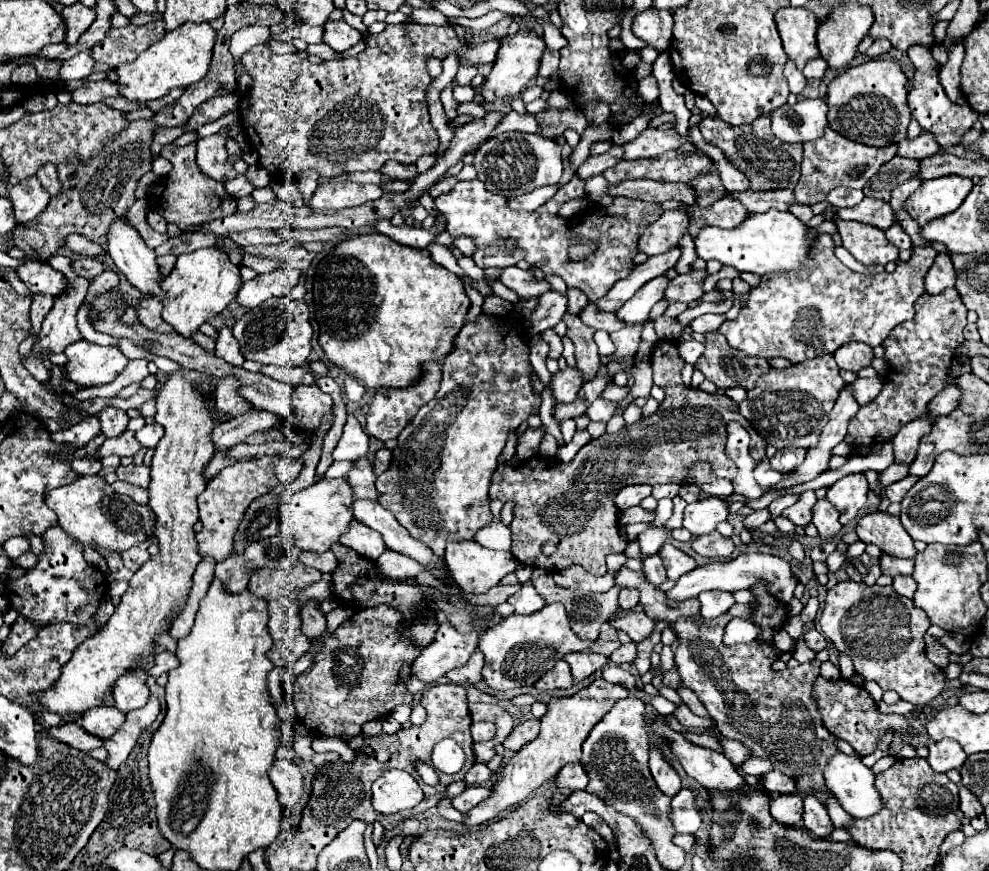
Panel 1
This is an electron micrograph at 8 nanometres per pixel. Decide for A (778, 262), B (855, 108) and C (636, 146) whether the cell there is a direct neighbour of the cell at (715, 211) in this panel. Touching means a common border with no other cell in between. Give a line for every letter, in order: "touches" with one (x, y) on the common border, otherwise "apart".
A: touches (722, 227)
B: apart
C: apart

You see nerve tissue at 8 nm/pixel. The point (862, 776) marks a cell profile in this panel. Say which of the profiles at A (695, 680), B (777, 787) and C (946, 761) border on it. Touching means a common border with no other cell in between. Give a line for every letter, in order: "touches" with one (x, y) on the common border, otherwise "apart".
A: touches (824, 776)
B: apart
C: apart

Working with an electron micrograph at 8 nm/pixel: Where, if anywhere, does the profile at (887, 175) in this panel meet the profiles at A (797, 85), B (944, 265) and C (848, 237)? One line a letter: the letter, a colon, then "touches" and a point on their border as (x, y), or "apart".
A: apart
B: apart
C: apart

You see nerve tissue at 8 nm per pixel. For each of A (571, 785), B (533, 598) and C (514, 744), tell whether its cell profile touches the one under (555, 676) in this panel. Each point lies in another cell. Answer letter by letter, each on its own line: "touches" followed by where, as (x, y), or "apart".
A: apart
B: apart
C: apart

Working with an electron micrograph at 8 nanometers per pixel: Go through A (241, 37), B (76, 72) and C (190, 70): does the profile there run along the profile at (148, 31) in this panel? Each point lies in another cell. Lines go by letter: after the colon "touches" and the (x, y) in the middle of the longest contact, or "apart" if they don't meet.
A: apart
B: touches (92, 55)
C: touches (143, 51)

